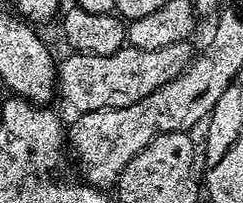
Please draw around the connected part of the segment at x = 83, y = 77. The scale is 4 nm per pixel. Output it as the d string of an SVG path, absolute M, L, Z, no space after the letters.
M180 41L155 51L126 47L115 51L115 55L70 52L70 57L60 58L57 66L59 97L71 108L77 109L78 114L131 107L131 103L139 103L139 99L151 95L151 91L159 91L163 83L171 83L171 79L178 77L189 66L195 56L195 49L191 46L189 41Z

